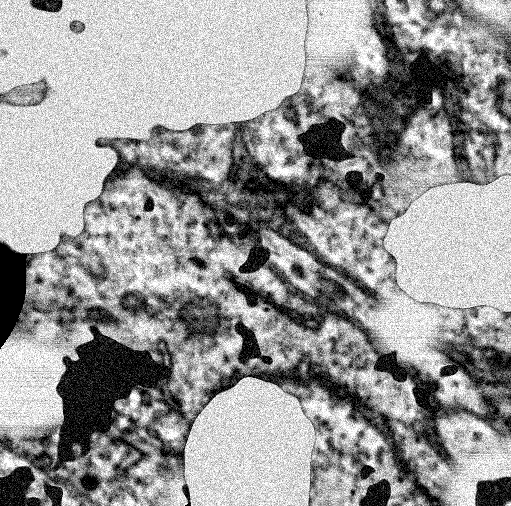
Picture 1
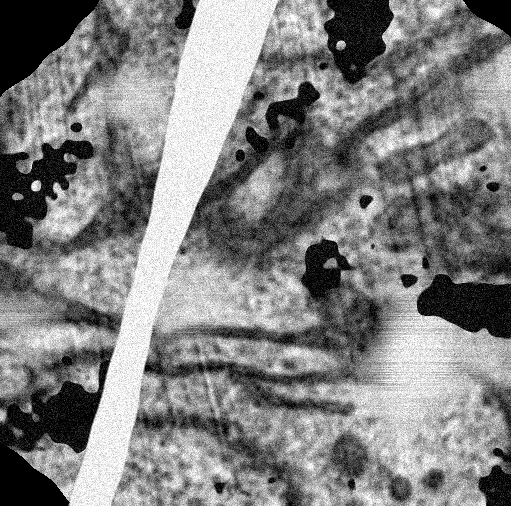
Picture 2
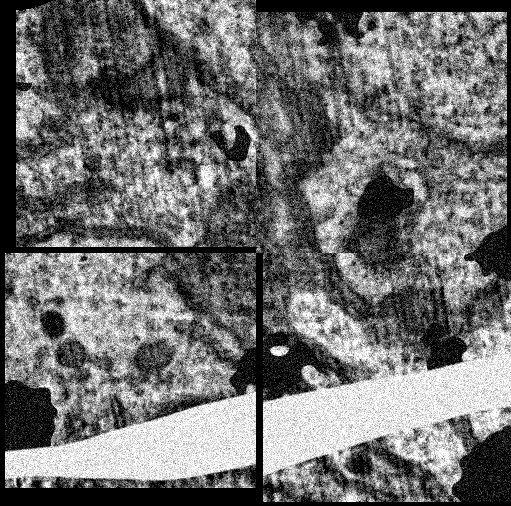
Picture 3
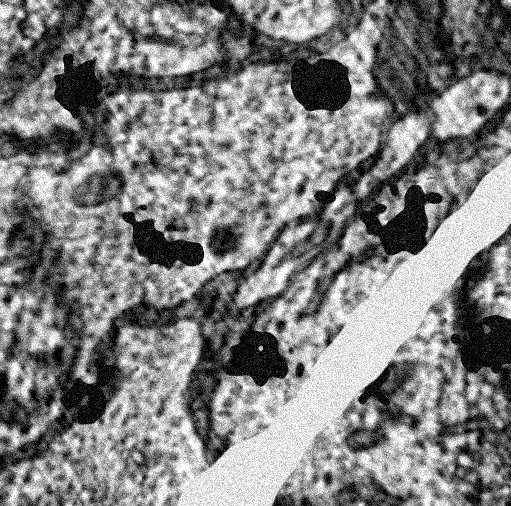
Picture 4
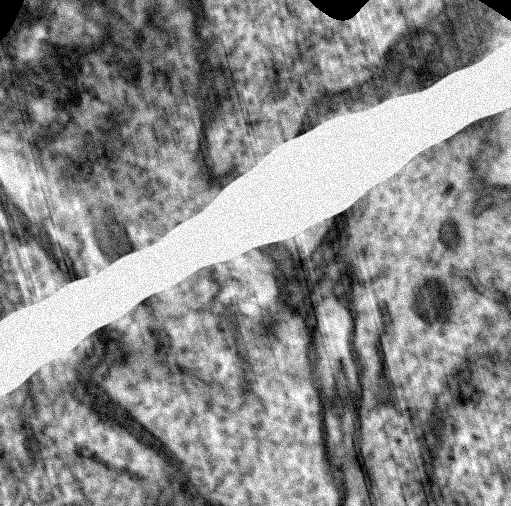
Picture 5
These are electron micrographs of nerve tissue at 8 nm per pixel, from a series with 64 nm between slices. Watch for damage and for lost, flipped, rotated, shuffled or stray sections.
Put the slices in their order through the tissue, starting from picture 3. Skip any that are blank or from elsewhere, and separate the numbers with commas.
3, 2, 1, 5, 4

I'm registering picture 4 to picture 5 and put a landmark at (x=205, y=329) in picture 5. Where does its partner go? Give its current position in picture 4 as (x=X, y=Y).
(x=181, y=199)

